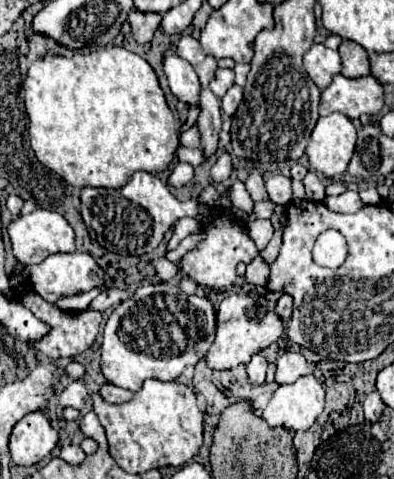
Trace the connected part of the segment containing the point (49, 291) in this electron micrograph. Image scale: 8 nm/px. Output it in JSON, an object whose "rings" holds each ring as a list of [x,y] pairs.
{"rings":[[[56,253],[56,255],[50,255],[38,265],[28,265],[24,269],[24,277],[28,281],[32,281],[34,291],[44,301],[50,301],[50,303],[54,303],[54,301],[58,301],[62,297],[68,297],[68,295],[90,291],[90,289],[104,283],[102,267],[88,253]]]}

